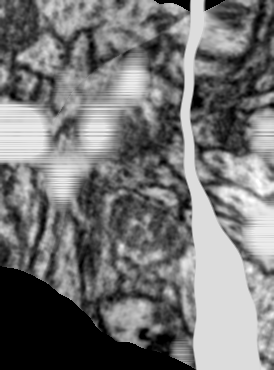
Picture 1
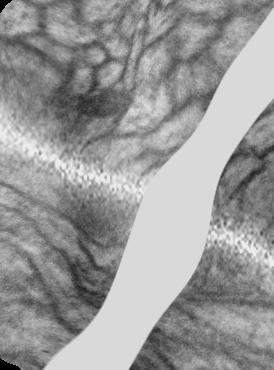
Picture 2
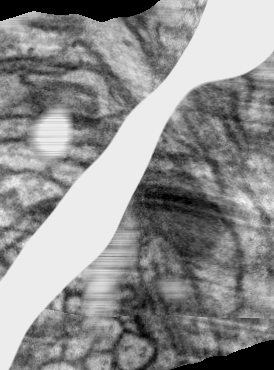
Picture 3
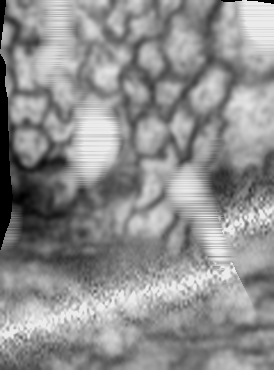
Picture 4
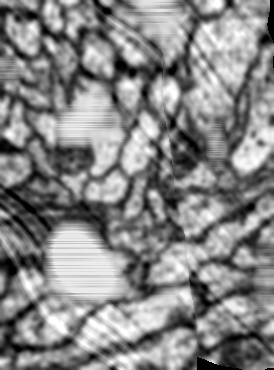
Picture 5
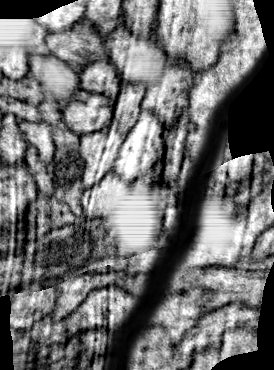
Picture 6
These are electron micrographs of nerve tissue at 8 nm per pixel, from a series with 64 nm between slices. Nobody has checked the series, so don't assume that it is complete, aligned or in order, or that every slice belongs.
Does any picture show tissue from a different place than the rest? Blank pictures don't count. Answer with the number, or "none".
none

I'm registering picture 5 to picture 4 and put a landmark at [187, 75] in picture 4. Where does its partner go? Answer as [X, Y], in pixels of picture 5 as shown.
[148, 63]

